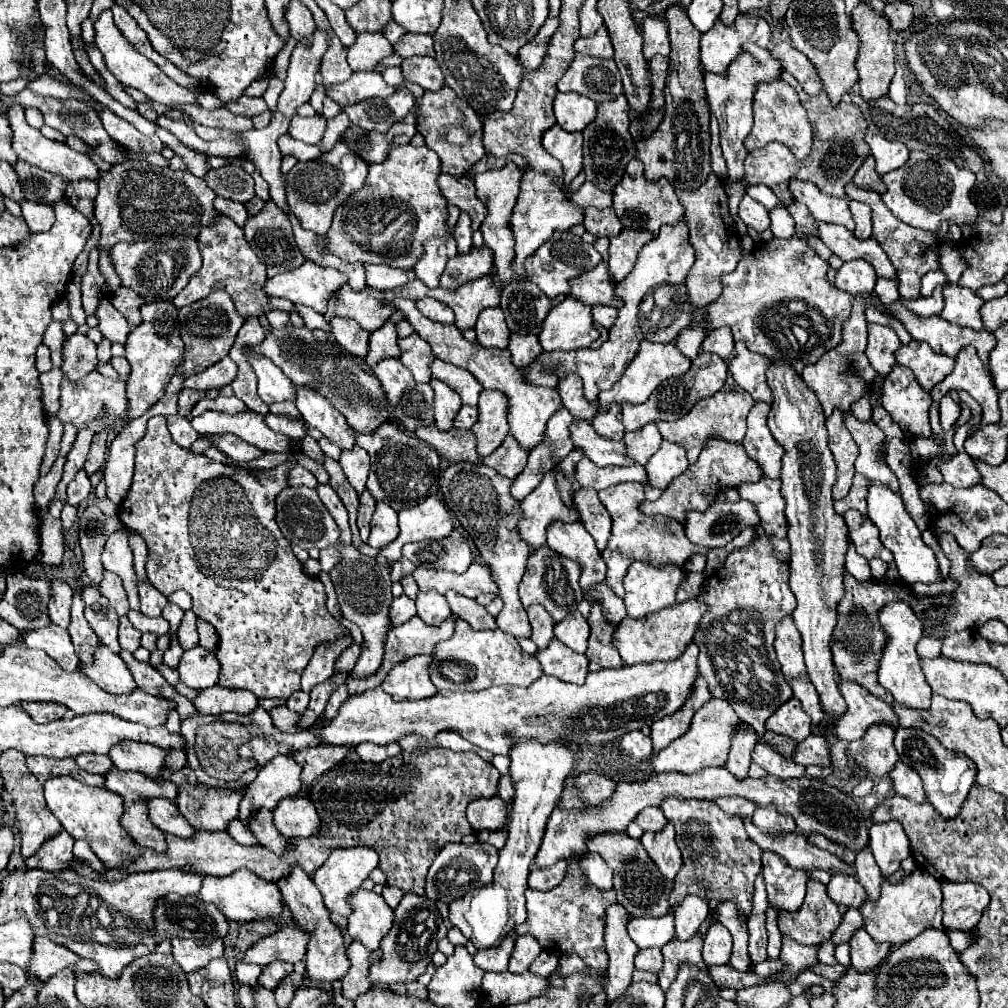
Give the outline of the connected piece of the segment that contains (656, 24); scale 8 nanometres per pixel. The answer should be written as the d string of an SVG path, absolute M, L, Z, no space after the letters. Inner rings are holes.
M644 17L642 21L642 37L644 37L644 57L652 59L654 55L670 55L670 41L668 41L668 25L662 17Z

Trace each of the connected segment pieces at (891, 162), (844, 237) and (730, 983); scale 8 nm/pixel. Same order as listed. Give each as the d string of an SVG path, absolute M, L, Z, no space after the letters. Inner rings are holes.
M866 135L866 143L870 145L870 151L876 159L876 171L888 173L898 167L902 167L908 159L908 147L900 141L888 141L880 135Z
M818 221L818 237L824 241L824 245L838 255L842 261L852 259L866 259L876 269L878 277L890 277L896 279L896 269L892 267L888 255L882 251L876 239L856 239L852 231L848 231L842 225L834 223L820 223Z
M716 965L714 969L708 969L714 983L718 987L736 987L736 989L742 989L742 987L750 987L750 985L756 985L756 983L762 983L758 981L756 975L752 975L750 971L748 973L740 973L736 969L732 969L730 965Z

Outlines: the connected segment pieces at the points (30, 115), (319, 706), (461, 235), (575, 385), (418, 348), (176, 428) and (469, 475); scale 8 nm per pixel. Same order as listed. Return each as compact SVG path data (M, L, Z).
M28 107L28 109L26 109L26 121L28 121L28 125L34 127L34 129L40 129L40 127L44 125L42 113L40 113L38 109L34 109L34 107Z
M336 673L334 677L330 677L328 681L324 681L322 685L316 685L316 687L310 691L310 697L312 697L312 699L310 699L308 709L310 709L310 713L312 713L314 717L322 717L324 707L326 707L328 699L330 699L332 691L334 691L338 685L346 683L346 679L348 679L346 673Z
M460 213L460 219L456 223L456 229L454 229L454 239L456 239L456 245L458 245L458 253L468 253L472 249L472 223L470 223L470 217L468 213Z
M566 375L558 381L558 393L562 397L564 407L580 419L590 421L596 415L596 403L588 403L582 393L582 379L578 375Z
M412 333L404 339L398 341L400 345L400 361L404 363L404 367L408 367L414 375L414 379L418 383L430 383L430 363L434 361L434 353L430 349L430 345L418 335Z
M170 415L168 417L168 429L170 429L172 439L180 447L190 447L194 443L194 439L200 437L198 433L194 433L194 427L190 425L190 419L180 417L180 415Z
M452 463L446 467L440 489L444 495L446 507L458 517L460 525L470 533L476 549L480 551L482 561L488 565L494 583L498 585L498 595L504 601L504 609L496 617L496 623L502 631L514 637L530 637L530 623L524 607L520 607L518 585L522 581L522 573L526 571L526 561L530 559L530 545L518 537L518 521L522 519L520 501L510 497L510 485L514 481L494 473L494 469L486 465L474 463Z

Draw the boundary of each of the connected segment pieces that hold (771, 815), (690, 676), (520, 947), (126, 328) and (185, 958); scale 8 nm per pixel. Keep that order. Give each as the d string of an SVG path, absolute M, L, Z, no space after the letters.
M756 809L752 815L752 821L770 833L784 833L784 831L796 831L792 817L782 817L782 813L774 813L774 809Z
M690 643L678 659L594 671L588 673L584 685L572 685L542 675L530 687L498 685L474 693L438 691L434 697L420 701L394 701L380 687L368 689L350 695L340 707L340 713L330 723L318 727L318 737L324 745L358 745L364 741L388 745L408 735L432 739L440 731L452 729L466 741L494 755L508 755L510 745L522 741L522 737L542 743L556 739L576 745L604 743L678 711L698 673L696 657L698 647Z
M522 935L516 939L516 945L514 945L514 953L510 957L510 967L508 971L510 973L526 973L532 965L532 961L542 953L542 947L538 945L538 941L534 937L528 937L528 935Z
M108 299L100 301L100 305L96 309L96 317L98 317L98 329L106 339L110 339L112 343L122 343L122 345L126 343L126 337L130 333L130 325L112 307L112 303Z
M172 939L172 955L174 961L186 971L196 971L206 967L210 959L222 957L222 939L214 939L210 943L194 941L194 939Z

